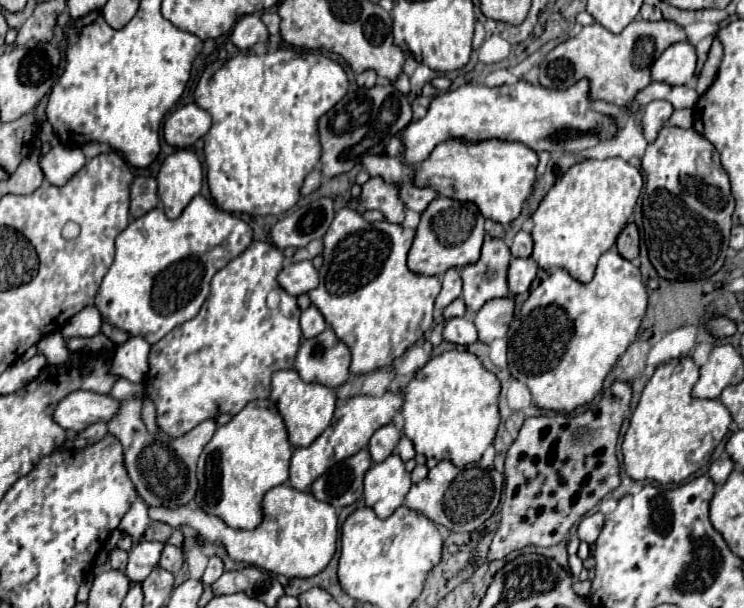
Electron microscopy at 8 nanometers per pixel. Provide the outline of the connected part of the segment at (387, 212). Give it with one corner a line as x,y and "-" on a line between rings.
371,177
361,191
361,203
355,203
357,211
379,209
387,221
403,223
405,203
399,197
399,183
385,183
381,177

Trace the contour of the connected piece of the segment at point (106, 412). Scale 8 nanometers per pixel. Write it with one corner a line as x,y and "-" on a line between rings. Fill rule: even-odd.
73,391
69,393
53,413
53,421
67,431
83,431
95,421
109,421
117,413
119,401
109,395
99,395
93,391

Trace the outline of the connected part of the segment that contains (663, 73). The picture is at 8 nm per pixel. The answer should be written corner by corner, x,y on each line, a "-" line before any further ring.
681,41
667,47
661,53
661,57
651,67
651,77
653,81
665,81
673,85
693,83
695,65
697,65
695,47
689,41

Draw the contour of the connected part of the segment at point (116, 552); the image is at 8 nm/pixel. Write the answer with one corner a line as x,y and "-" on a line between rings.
113,549
111,551
111,557
109,557
109,567
113,567
113,569
125,569
125,563
127,563
127,551
123,551
123,549

